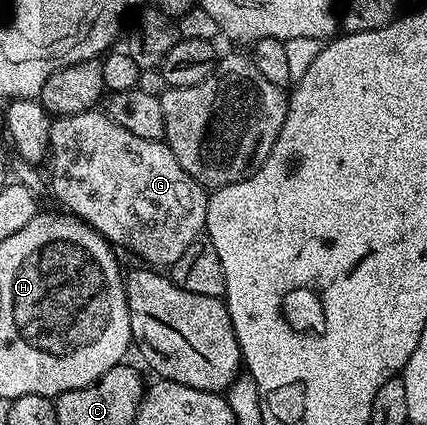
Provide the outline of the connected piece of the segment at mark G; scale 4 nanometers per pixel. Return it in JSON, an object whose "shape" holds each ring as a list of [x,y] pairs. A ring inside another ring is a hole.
{"shape":[[[100,109],[84,110],[78,114],[63,114],[54,117],[50,121],[49,153],[47,155],[48,166],[49,174],[47,170],[47,178],[48,181],[49,178],[53,181],[53,194],[65,205],[62,207],[68,213],[72,214],[74,218],[80,218],[81,221],[86,222],[91,229],[100,232],[114,247],[120,248],[122,246],[123,249],[130,250],[133,254],[138,254],[145,261],[142,263],[148,264],[150,267],[168,268],[173,266],[175,260],[179,260],[179,256],[183,256],[183,252],[187,252],[187,248],[191,248],[191,244],[202,237],[205,229],[205,221],[207,220],[207,204],[209,203],[209,194],[206,187],[199,185],[187,172],[183,172],[179,160],[175,160],[171,148],[166,146],[164,141],[135,136],[135,132],[127,132],[127,128],[115,124],[115,120],[108,118]]]}

